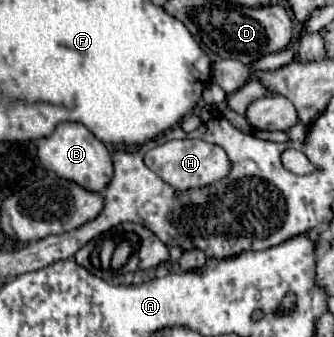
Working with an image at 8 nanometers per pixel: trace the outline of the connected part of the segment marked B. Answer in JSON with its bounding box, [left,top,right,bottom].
[37,123,113,193]

